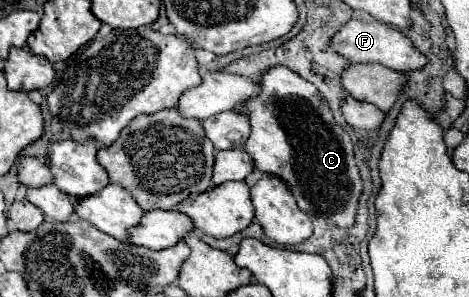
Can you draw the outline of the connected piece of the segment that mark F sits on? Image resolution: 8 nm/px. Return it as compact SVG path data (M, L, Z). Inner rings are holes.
M356 18L350 20L348 24L344 24L344 28L340 32L334 34L332 48L338 54L342 54L344 58L348 58L352 64L376 62L376 64L388 66L398 72L414 72L414 70L420 70L428 62L428 58L414 48L414 44L408 36L404 36L400 30L396 30L388 24L376 22L376 20L356 20Z

